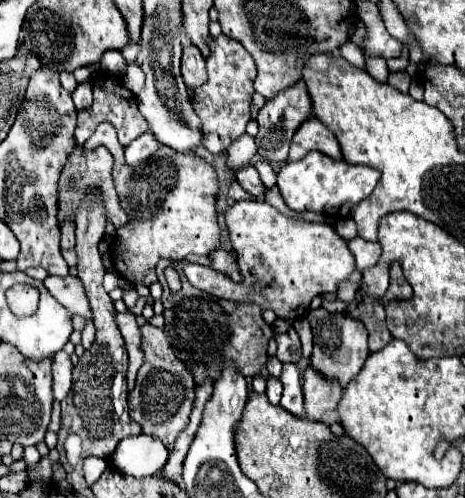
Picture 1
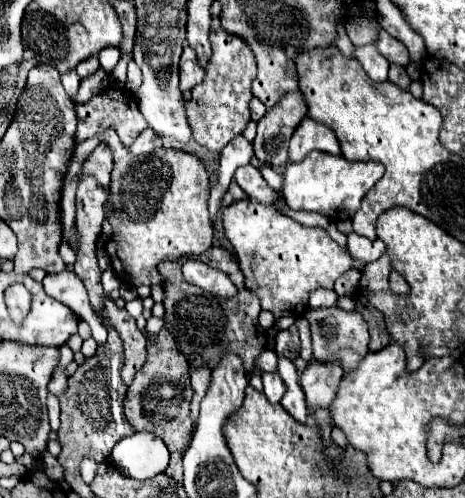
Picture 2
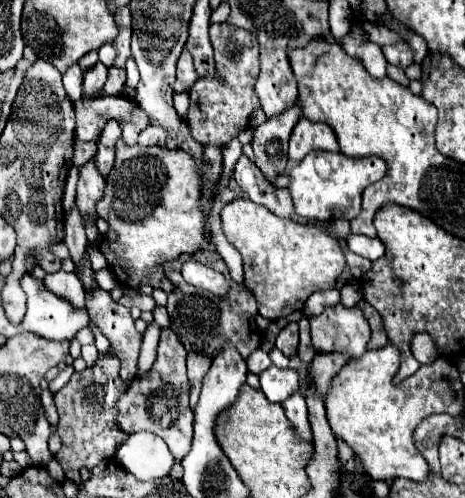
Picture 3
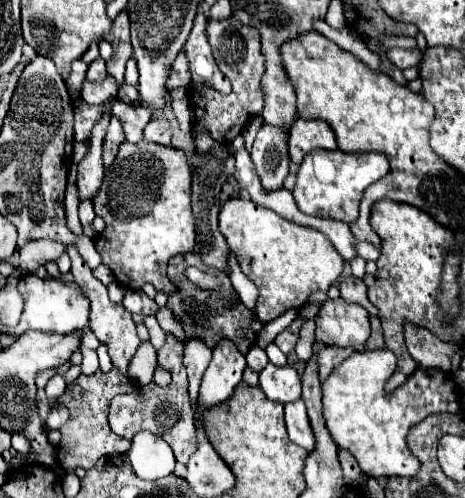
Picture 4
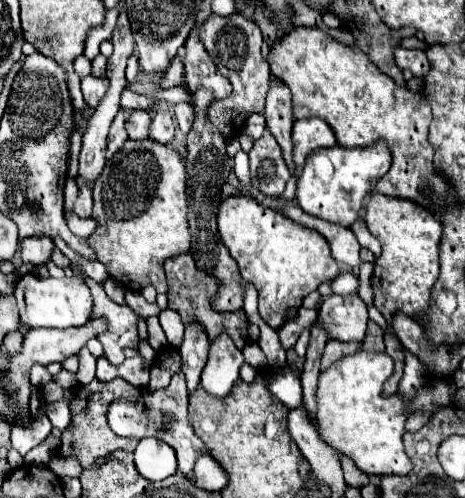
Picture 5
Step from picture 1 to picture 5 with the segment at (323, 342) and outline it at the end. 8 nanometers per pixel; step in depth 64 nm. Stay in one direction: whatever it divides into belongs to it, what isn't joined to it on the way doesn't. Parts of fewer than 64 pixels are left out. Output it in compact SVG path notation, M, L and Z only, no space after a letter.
M330 296L318 308L318 320L328 338L338 342L362 342L368 310L360 296Z

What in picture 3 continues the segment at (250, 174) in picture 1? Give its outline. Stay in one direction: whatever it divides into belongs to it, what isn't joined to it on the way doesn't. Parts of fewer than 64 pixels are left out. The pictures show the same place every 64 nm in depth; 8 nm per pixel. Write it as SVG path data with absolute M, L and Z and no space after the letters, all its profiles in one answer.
M242 156L242 162L236 164L236 180L238 180L238 186L248 194L248 198L252 202L266 206L268 210L276 212L276 216L292 218L292 220L298 220L300 224L308 222L308 218L300 218L294 212L292 200L288 196L288 190L274 188L264 178L264 174L260 172L260 168L256 168L256 164L250 162L246 156Z

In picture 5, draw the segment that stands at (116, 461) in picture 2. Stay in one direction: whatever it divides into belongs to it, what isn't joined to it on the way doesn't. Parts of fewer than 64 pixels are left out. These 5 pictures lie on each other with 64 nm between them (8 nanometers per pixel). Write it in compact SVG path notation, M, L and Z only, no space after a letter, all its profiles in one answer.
M152 436L140 438L134 450L134 464L136 470L150 482L164 480L176 472L176 456L174 450Z

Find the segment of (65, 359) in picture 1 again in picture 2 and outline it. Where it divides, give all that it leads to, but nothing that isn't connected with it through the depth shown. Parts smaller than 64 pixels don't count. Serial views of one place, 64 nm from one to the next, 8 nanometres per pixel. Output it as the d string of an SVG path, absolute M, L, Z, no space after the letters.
M60 368L60 370L54 372L54 378L50 380L50 384L48 384L48 392L54 394L54 396L60 396L60 394L66 390L66 384L68 384L66 368Z

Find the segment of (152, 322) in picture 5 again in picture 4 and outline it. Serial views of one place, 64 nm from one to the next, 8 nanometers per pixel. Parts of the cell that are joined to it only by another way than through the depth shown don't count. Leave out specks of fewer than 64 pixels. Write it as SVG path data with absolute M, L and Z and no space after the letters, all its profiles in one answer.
M144 316L144 324L148 326L148 330L150 330L150 341L156 351L158 351L163 345L166 340L166 333L160 326L158 326L158 322L156 322L156 318L152 320L154 316Z

